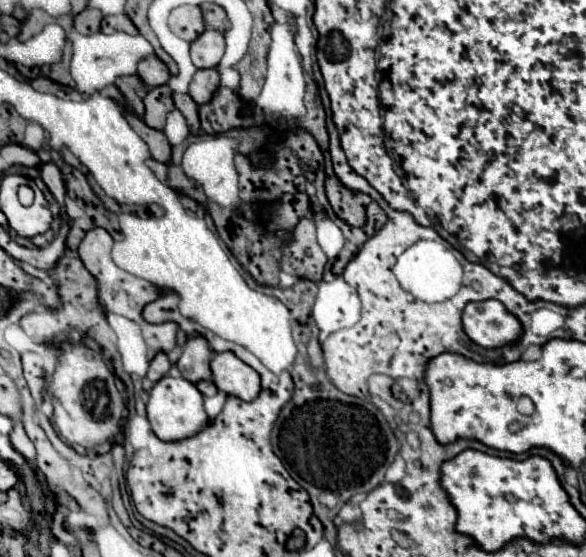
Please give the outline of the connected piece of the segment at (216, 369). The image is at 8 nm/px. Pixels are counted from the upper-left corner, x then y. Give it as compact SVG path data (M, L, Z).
M217 353L211 359L213 383L225 395L233 395L241 401L253 401L261 391L261 379L257 371L241 363L233 353Z

